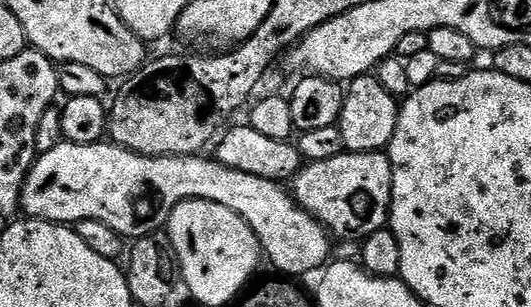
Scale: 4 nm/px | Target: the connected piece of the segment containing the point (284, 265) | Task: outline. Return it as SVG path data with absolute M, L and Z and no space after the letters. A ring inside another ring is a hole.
M63 142L52 150L41 153L34 161L32 170L24 182L22 212L36 220L50 220L53 224L76 226L82 220L95 220L112 226L124 238L136 241L142 236L161 233L170 223L170 215L180 202L185 200L207 200L216 202L232 214L244 218L256 234L258 247L274 263L275 273L286 278L306 276L323 267L331 259L331 233L312 214L301 208L281 183L268 178L256 178L256 174L244 174L244 170L232 170L217 158L199 154L196 156L141 156L113 142L97 144L72 144Z

